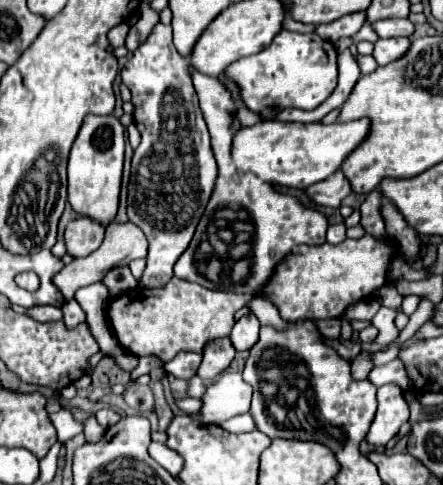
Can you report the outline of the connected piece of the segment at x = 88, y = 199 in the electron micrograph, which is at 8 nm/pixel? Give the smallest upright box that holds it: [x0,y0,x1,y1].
[68,116,124,228]

